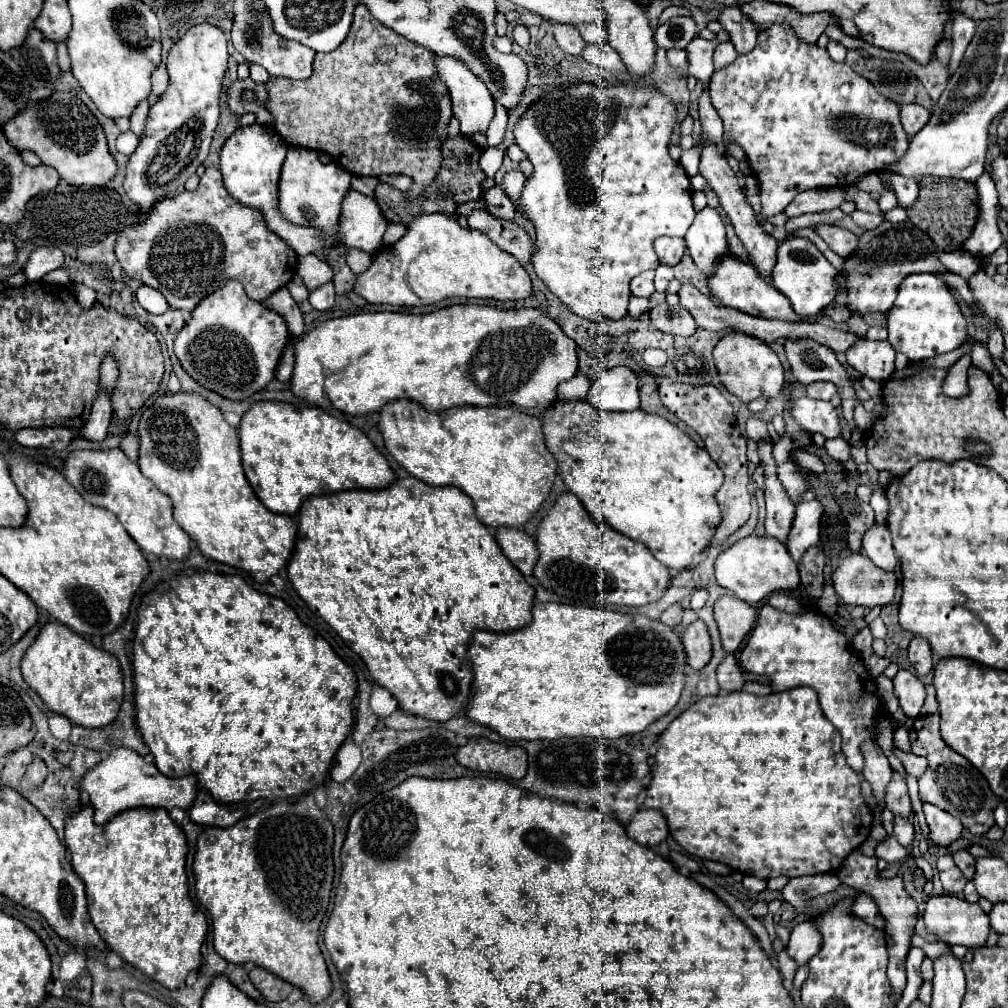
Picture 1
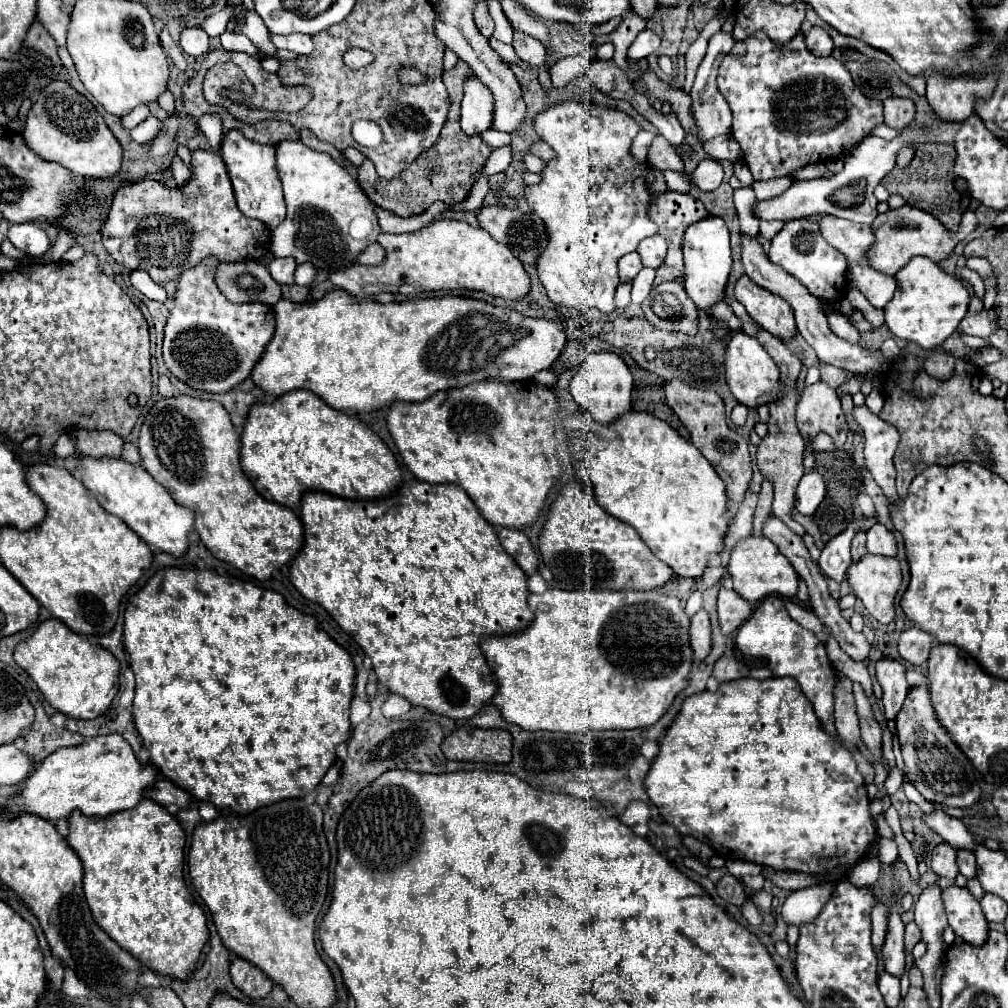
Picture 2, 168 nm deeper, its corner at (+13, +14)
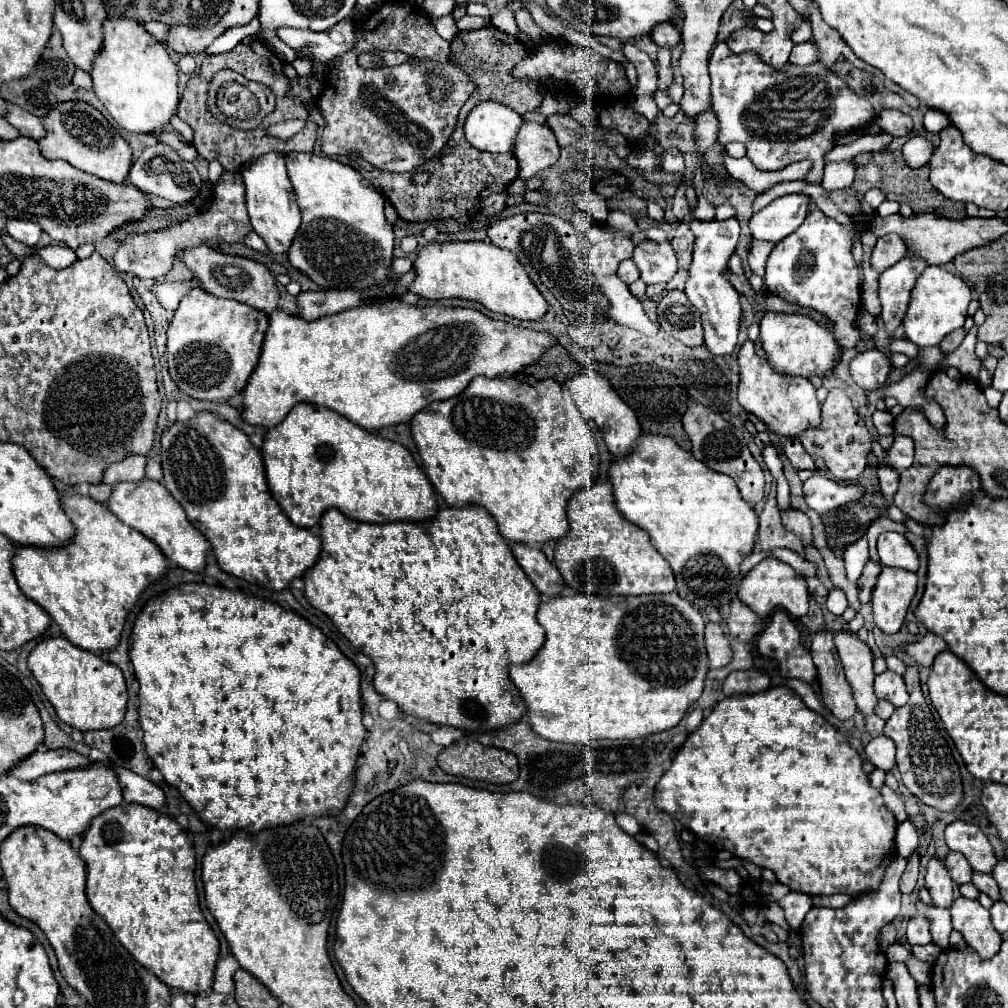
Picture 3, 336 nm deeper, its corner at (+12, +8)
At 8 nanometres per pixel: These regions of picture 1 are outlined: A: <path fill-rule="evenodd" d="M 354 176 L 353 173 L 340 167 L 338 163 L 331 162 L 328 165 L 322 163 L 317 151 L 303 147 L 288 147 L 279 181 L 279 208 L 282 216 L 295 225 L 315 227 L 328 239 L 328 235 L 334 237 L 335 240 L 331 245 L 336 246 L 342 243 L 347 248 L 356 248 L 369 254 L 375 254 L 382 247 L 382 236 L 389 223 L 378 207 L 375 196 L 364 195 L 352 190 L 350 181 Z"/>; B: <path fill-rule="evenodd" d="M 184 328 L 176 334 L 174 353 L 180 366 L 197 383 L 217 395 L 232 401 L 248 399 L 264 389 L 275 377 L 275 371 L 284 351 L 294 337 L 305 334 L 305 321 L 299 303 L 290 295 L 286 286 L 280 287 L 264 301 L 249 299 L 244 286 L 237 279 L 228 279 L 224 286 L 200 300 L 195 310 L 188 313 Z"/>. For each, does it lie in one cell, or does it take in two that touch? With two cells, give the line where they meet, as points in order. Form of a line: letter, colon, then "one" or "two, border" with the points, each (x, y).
A: two, border (351, 189), (343, 198), (337, 224), (337, 237), (341, 242)
B: two, border (261, 302), (264, 306), (275, 310), (283, 318), (287, 331), (292, 338)

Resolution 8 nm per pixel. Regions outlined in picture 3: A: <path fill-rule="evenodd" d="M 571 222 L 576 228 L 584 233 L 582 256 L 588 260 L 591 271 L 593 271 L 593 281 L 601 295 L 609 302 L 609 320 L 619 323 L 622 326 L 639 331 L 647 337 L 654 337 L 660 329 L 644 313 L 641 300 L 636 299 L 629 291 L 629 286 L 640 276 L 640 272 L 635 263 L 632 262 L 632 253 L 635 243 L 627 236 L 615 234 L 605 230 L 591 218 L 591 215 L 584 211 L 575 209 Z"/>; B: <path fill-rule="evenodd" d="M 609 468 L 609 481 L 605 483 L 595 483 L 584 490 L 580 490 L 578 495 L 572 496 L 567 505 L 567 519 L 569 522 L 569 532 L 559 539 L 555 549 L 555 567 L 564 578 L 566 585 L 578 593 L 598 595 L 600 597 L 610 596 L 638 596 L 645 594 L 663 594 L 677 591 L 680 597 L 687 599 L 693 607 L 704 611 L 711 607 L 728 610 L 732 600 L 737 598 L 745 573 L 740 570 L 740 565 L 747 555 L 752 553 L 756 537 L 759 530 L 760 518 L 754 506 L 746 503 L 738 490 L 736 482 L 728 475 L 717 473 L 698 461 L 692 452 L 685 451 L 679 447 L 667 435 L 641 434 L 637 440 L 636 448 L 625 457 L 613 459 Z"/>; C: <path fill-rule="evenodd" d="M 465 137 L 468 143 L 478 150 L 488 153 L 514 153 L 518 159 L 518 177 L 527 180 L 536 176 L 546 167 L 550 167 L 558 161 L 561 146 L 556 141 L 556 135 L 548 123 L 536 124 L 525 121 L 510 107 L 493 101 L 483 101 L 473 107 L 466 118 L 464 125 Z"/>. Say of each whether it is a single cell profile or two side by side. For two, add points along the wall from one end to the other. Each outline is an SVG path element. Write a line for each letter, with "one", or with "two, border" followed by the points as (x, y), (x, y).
A: two, border (630, 258), (622, 260), (616, 270), (617, 276), (628, 286)
B: two, border (609, 481), (615, 507), (629, 522), (647, 533), (651, 544), (669, 565), (675, 589)
C: two, border (524, 120), (516, 135), (513, 152)

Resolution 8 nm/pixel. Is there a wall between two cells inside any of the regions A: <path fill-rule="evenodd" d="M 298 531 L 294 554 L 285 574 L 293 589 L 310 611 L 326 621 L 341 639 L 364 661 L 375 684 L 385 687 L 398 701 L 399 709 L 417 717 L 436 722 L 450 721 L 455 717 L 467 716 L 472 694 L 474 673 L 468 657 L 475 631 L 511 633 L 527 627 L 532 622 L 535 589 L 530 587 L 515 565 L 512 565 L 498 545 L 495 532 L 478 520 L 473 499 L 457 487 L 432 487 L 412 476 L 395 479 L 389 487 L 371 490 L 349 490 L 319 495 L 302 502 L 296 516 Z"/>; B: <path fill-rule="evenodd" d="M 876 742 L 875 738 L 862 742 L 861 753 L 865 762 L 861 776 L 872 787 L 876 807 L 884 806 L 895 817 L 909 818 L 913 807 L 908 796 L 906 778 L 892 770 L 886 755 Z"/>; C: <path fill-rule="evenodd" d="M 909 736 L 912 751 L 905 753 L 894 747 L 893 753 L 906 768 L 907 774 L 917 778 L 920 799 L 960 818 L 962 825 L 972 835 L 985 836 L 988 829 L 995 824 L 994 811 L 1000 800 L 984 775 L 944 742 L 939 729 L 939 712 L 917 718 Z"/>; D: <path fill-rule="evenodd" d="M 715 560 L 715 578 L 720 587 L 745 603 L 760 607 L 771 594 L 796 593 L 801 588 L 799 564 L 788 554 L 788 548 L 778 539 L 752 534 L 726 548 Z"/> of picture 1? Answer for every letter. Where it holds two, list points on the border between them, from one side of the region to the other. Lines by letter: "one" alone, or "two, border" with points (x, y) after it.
A: one
B: two, border (893, 771), (891, 779), (883, 792), (884, 806)
C: two, border (910, 752), (922, 756), (927, 763), (926, 769), (918, 778)
D: one

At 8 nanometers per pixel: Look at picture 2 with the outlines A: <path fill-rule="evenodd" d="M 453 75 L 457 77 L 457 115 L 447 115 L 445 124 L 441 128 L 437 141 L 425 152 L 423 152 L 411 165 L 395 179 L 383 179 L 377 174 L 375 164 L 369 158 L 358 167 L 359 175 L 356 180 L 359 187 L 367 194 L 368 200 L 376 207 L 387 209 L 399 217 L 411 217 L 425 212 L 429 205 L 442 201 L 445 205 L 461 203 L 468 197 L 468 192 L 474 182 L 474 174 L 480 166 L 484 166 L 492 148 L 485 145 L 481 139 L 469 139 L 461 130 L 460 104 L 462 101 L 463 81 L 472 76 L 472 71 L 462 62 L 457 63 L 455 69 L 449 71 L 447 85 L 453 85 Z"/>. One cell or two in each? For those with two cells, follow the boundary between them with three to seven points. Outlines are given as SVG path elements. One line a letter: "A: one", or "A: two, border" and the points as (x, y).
A: one

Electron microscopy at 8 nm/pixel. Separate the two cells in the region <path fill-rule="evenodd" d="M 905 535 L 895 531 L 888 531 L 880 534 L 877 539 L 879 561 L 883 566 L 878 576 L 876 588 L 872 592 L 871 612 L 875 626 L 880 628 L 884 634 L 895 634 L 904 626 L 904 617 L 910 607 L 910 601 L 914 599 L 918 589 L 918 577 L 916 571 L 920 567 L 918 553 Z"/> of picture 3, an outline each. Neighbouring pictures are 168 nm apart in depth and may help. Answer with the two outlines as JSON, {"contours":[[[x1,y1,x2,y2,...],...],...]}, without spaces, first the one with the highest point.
{"contours":[[[895,531,880,534,877,549,881,566,899,567,916,572,920,567,918,553,905,535]],[[883,566,872,592,871,612,875,626,884,634,895,634,904,626,904,617,918,589,916,572]]]}

